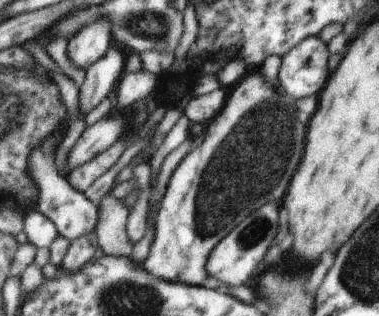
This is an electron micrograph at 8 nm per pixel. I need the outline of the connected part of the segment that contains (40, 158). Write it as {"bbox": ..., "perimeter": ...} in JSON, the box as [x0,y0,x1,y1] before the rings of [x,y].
{"bbox":[29,121,100,240],"perimeter":[[[67,121],[61,126],[61,131],[57,132],[52,139],[48,138],[45,143],[41,144],[37,150],[32,152],[32,162],[29,164],[29,174],[38,186],[39,206],[37,208],[44,216],[53,220],[58,227],[59,234],[68,237],[68,240],[76,240],[77,238],[86,236],[92,231],[96,231],[100,216],[100,206],[92,205],[92,200],[88,200],[88,196],[80,190],[76,190],[66,176],[58,174],[56,168],[56,152],[60,148],[60,144],[64,142],[66,134],[68,134],[70,122]]]}

